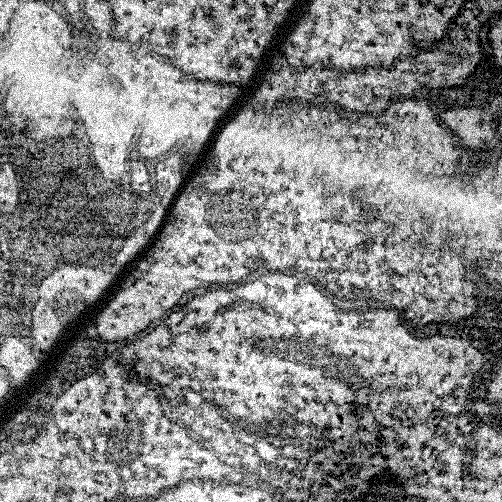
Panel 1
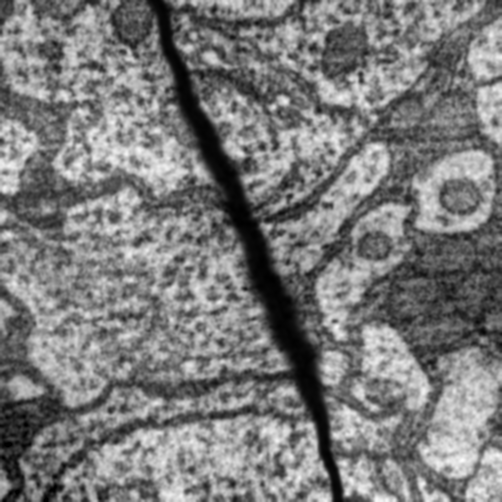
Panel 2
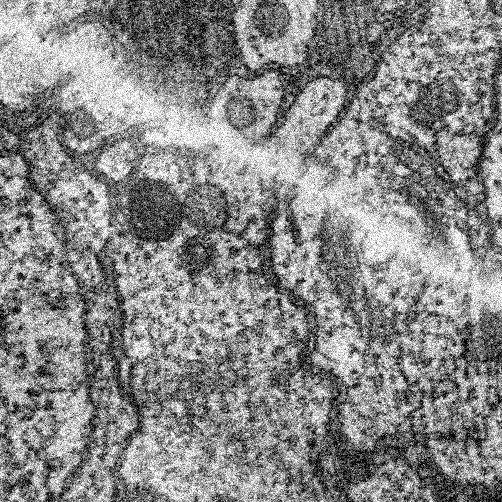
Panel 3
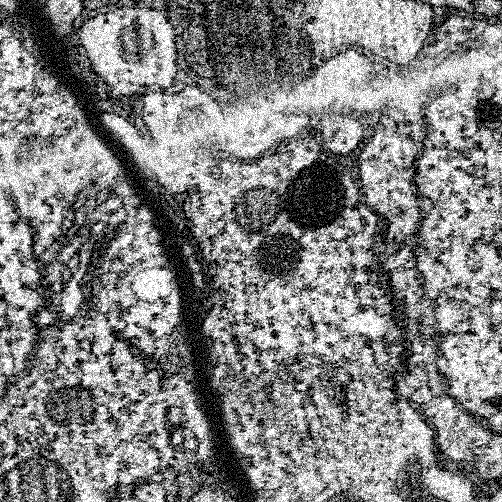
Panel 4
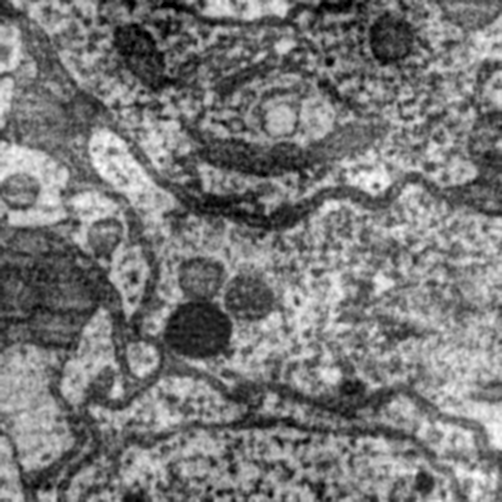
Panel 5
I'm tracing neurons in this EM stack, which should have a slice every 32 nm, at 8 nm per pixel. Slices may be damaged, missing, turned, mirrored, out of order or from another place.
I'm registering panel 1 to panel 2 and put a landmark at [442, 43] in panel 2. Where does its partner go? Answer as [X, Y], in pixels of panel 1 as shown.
[37, 430]

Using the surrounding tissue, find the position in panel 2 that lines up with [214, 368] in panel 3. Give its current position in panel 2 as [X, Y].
[156, 298]

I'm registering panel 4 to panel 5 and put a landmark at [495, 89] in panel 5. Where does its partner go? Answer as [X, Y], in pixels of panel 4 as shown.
[145, 500]

